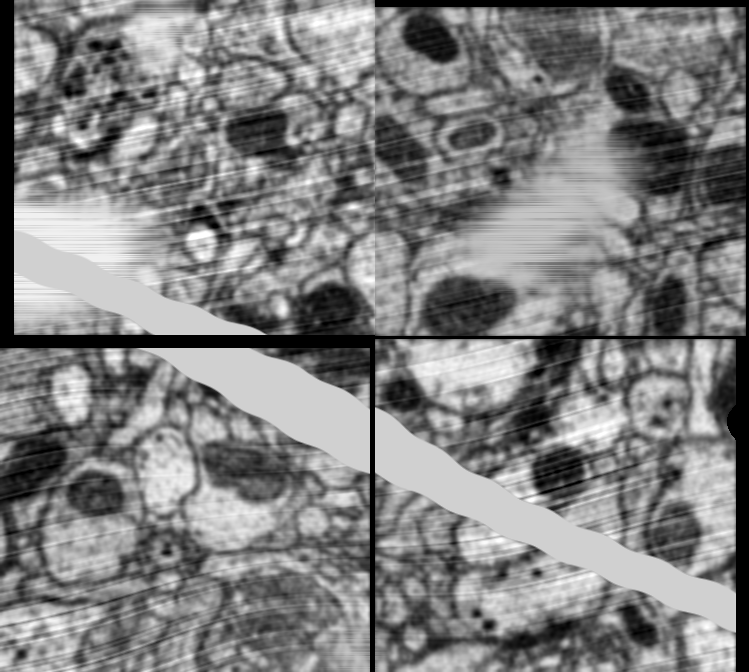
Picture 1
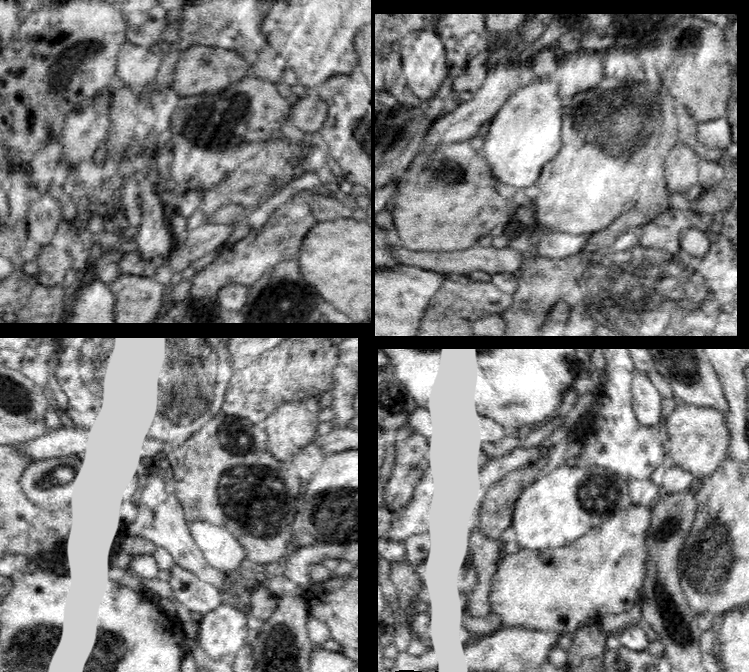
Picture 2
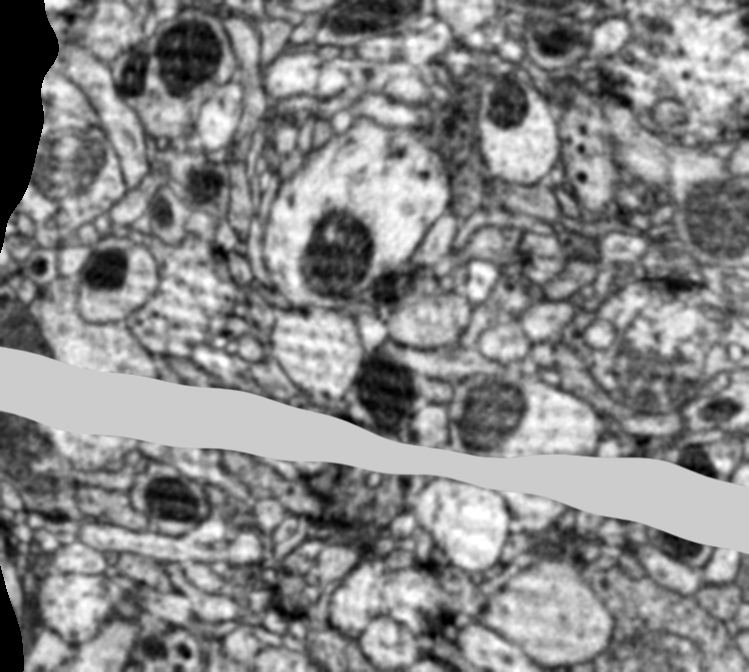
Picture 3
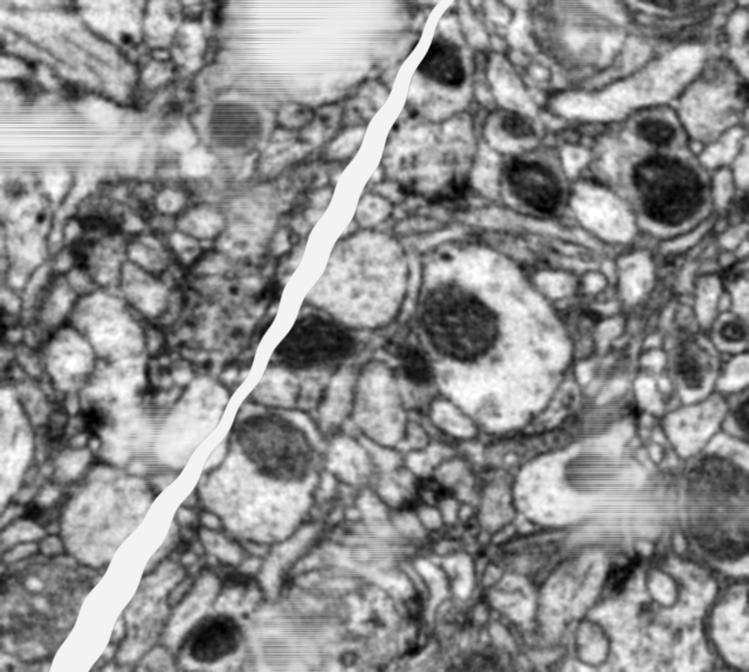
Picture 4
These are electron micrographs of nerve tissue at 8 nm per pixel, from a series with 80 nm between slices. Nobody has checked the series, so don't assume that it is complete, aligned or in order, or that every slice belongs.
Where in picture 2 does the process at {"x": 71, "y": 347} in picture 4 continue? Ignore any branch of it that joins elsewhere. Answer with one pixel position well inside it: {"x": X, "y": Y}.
{"x": 425, "y": 60}

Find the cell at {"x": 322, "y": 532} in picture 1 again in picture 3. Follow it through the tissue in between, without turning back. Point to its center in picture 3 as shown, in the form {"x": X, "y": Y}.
{"x": 505, "y": 343}

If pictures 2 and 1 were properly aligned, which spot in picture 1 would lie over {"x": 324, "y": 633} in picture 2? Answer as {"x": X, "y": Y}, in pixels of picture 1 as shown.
{"x": 714, "y": 285}

